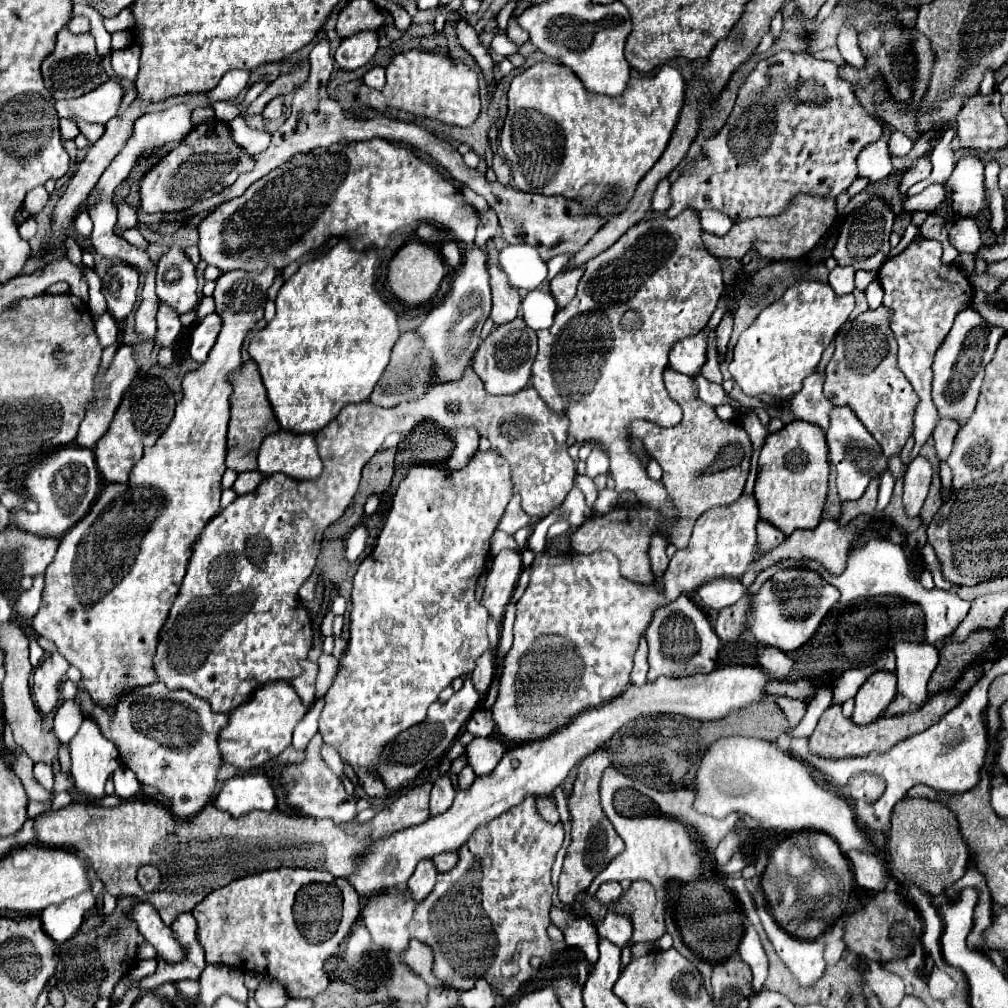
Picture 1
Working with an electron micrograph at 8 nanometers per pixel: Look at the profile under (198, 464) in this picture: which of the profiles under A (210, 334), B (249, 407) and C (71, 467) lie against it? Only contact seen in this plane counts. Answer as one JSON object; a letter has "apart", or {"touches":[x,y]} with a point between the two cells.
{"A":{"touches":[216,336]},"B":{"touches":[229,414]},"C":{"touches":[85,515]}}

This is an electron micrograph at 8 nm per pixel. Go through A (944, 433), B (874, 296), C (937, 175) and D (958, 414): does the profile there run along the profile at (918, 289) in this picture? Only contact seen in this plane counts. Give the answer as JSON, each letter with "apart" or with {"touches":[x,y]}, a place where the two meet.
{"A":{"touches":[934,427]},"B":{"touches":[882,289]},"C":"apart","D":{"touches":[933,361]}}

